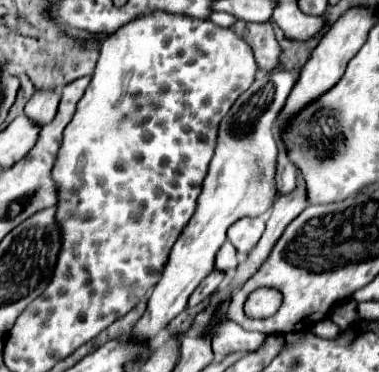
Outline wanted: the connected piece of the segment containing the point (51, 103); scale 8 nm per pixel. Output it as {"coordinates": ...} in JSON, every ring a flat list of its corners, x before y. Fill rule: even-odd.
{"coordinates":[[37,91,29,105,25,105,25,117,31,117,35,125,45,127,57,113,59,105,59,95,55,91]]}

